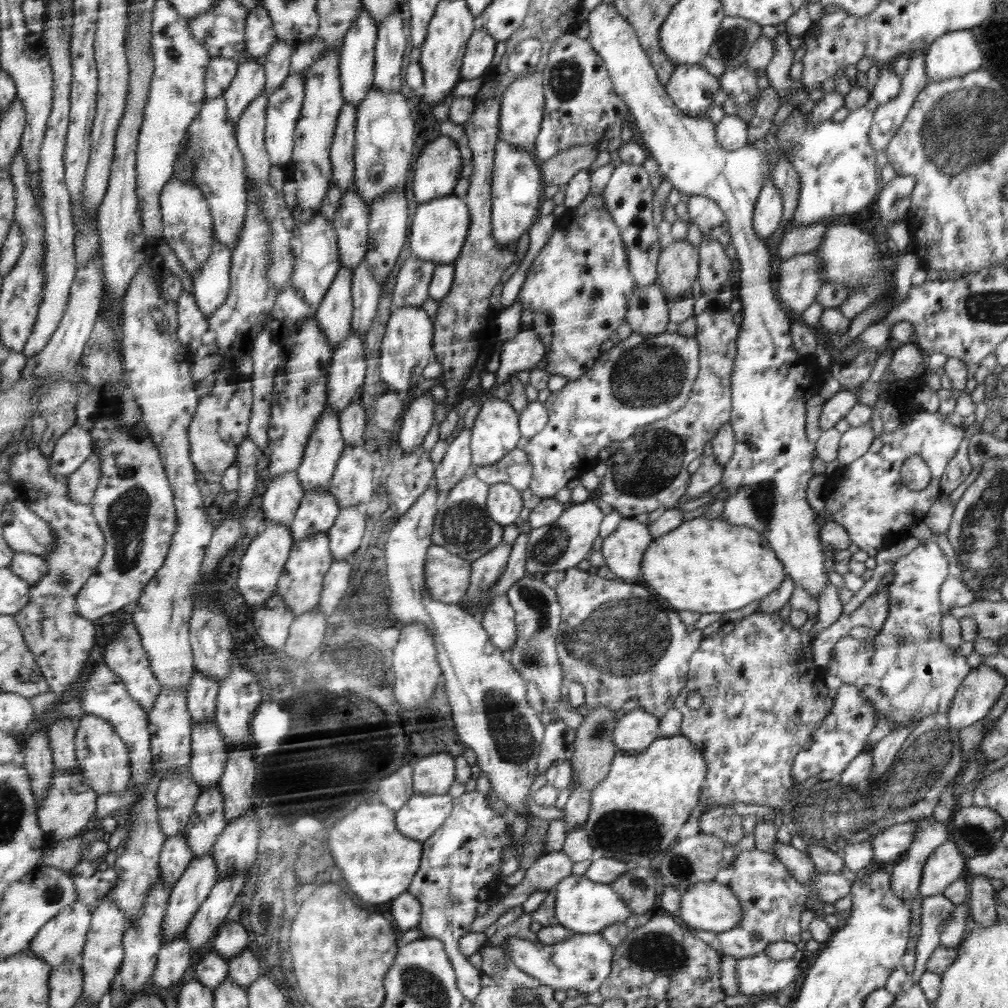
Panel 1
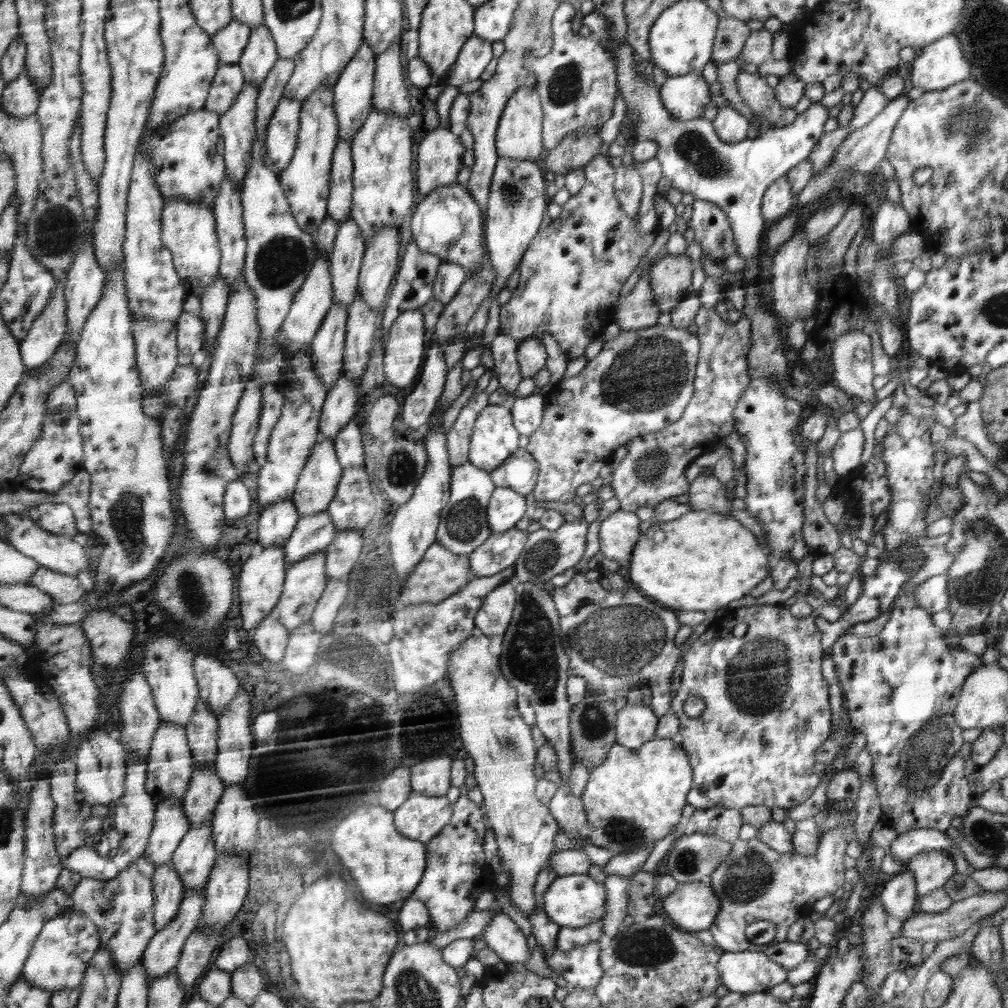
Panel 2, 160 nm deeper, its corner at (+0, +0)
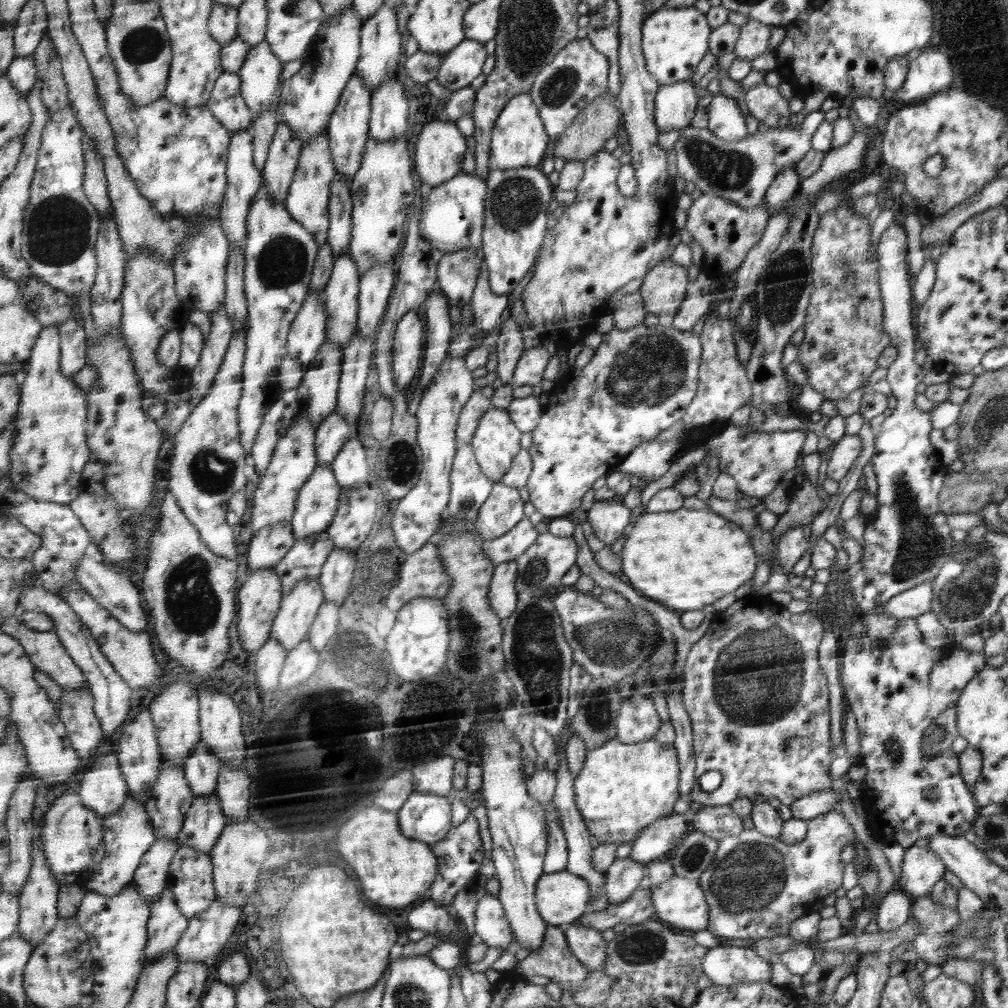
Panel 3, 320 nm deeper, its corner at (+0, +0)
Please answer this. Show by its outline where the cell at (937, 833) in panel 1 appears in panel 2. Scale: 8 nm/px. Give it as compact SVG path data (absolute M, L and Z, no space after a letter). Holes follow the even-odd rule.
M905 868L902 873L887 878L886 885L880 892L879 899L885 911L904 923L914 914L914 906L917 905L916 879L912 877L910 870Z

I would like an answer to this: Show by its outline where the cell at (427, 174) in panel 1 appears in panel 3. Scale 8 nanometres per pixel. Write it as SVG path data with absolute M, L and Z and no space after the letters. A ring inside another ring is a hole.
M443 117L425 124L418 135L412 157L416 163L417 176L421 178L422 183L430 184L432 187L450 181L462 168L462 160L465 160L464 152L467 152L466 140L454 122Z

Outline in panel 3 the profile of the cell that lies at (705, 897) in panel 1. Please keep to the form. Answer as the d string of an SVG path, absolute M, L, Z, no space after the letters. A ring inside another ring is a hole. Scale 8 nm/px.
M675 875L651 890L652 904L661 921L694 932L709 928L710 910L699 882Z

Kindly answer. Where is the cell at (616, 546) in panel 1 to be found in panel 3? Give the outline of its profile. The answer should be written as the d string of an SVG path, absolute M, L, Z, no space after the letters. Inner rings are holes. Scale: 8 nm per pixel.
M618 500L595 501L588 509L587 521L596 538L606 543L609 547L616 538L624 534L624 528L632 524L630 508L618 504Z

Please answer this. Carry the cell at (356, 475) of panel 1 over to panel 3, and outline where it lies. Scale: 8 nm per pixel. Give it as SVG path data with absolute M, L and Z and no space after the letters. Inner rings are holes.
M367 484L359 485L359 488L344 488L339 498L338 512L326 530L334 547L356 551L370 534L376 508L378 504Z

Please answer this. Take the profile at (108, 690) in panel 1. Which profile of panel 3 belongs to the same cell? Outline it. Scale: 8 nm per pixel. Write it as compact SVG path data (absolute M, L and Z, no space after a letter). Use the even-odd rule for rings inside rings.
M134 797L128 798L118 813L104 819L103 832L104 856L100 862L96 862L93 875L84 888L86 891L96 891L106 897L114 897L120 894L124 887L134 883L137 866L140 866L144 853L155 841L155 834L145 804Z

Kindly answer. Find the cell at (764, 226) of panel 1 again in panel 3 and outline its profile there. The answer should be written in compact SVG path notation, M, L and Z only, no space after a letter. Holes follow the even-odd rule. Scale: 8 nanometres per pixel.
M787 166L782 172L777 174L771 182L770 188L766 192L767 210L772 214L780 212L786 201L798 192L800 180L794 166Z

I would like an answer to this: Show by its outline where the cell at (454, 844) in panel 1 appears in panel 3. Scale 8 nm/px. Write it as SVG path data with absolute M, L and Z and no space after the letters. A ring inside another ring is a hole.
M469 814L457 828L452 827L442 841L432 843L432 850L436 853L439 870L438 876L431 886L430 901L452 910L450 902L452 902L454 894L458 890L462 890L464 886L474 882L474 878L478 876L478 870L480 870L480 864L484 862L484 848L482 848L482 840L480 840L480 834L478 834L476 818Z

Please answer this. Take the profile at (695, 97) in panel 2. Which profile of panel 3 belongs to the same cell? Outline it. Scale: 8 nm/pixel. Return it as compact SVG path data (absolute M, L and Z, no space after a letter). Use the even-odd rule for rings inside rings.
M691 79L661 86L655 96L655 125L659 132L684 129L698 106Z

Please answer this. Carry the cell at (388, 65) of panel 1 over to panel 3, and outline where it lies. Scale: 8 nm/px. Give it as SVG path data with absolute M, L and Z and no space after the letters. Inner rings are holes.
M396 75L371 93L368 136L372 140L402 138L407 131L409 104Z

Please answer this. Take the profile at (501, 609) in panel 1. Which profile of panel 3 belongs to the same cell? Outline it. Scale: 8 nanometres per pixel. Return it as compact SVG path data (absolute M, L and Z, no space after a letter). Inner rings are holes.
M515 560L495 565L488 600L490 608L501 621L508 618L516 608L519 595L514 584L516 577L517 562Z

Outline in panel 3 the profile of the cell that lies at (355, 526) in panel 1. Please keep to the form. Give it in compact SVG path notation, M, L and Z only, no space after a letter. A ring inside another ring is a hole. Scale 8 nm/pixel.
M351 548L332 550L318 578L325 601L329 600L342 608L351 588L358 557L357 552Z

